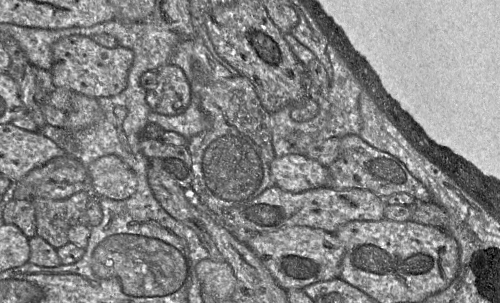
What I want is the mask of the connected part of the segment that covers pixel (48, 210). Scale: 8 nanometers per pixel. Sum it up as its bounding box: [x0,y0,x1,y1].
[32,190,91,249]

